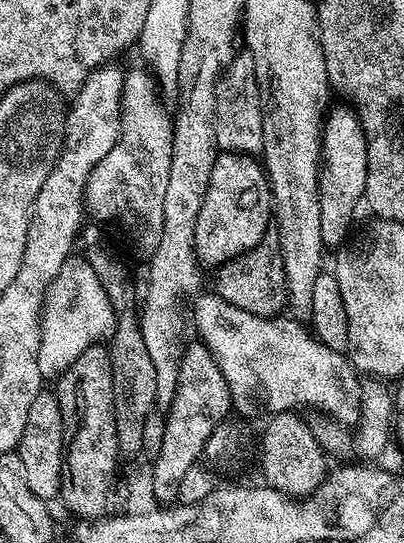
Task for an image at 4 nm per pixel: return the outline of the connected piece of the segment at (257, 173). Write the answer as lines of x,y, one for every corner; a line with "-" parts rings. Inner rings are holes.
232,152
218,153
215,164
211,168
211,180
207,184
207,192
199,200
200,208
197,217
192,219
193,233
191,239
194,242
194,252
197,257
198,263
202,267
213,266
212,268
220,268
237,258
240,254
246,254
251,248
255,248
263,240
263,236
268,230
271,229
271,195
269,193
269,179
265,177
265,172
262,163
256,157
248,154
235,154

